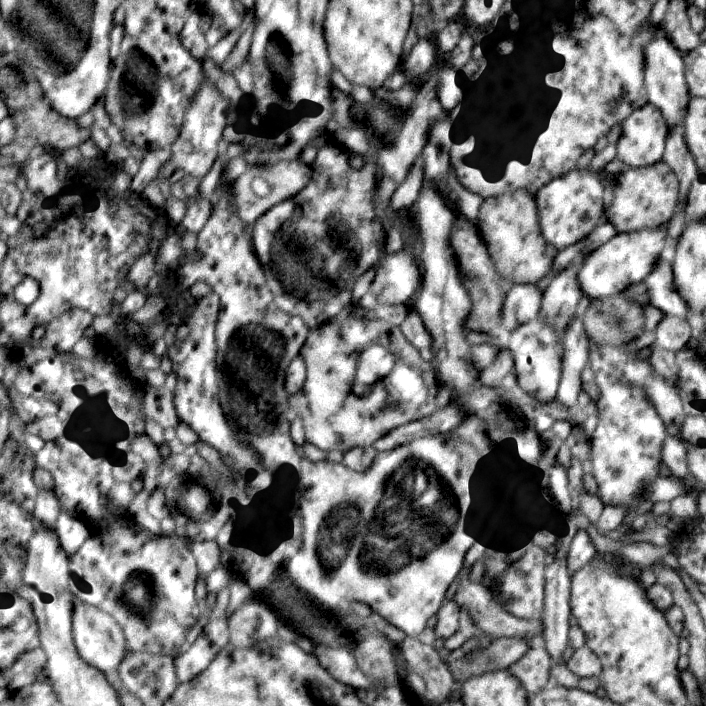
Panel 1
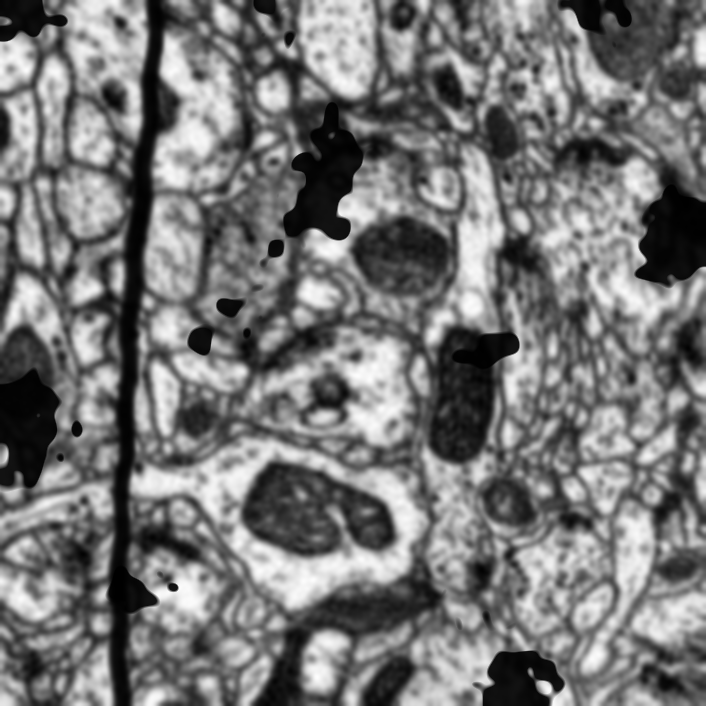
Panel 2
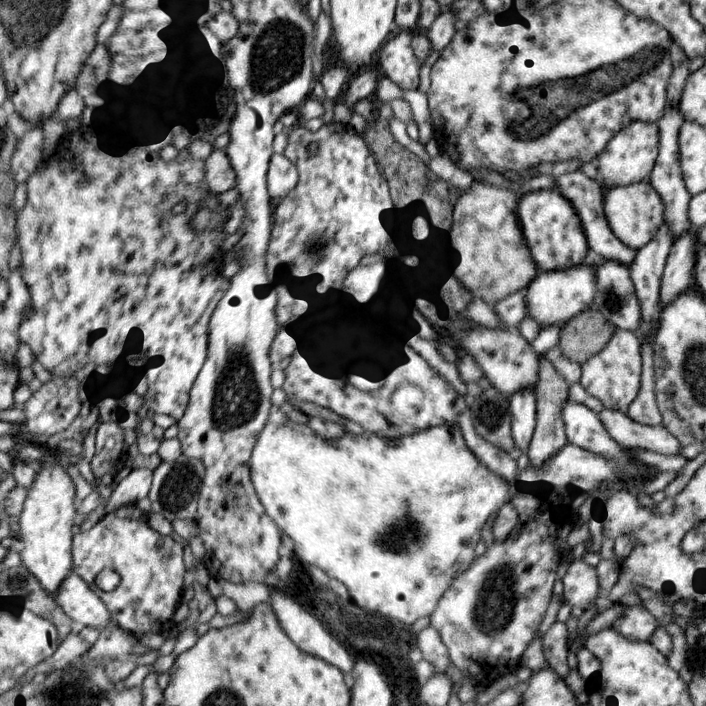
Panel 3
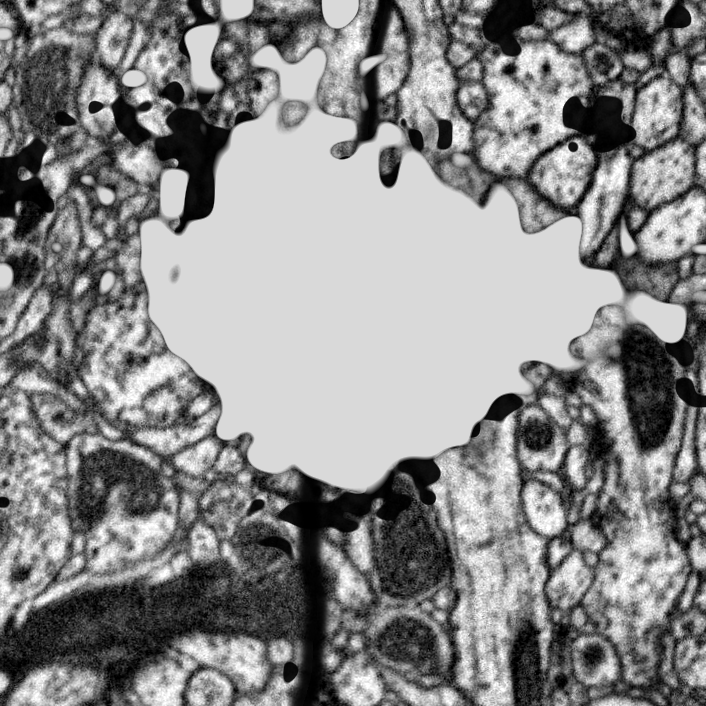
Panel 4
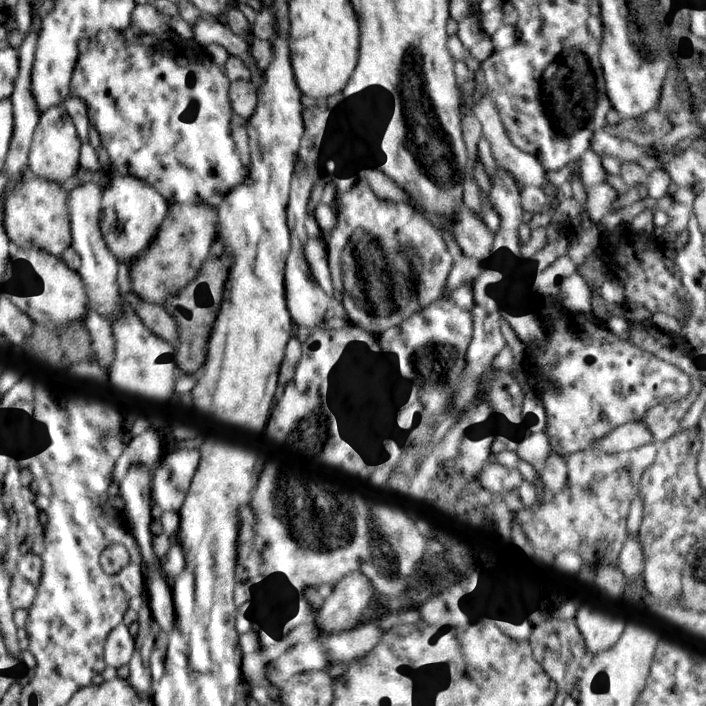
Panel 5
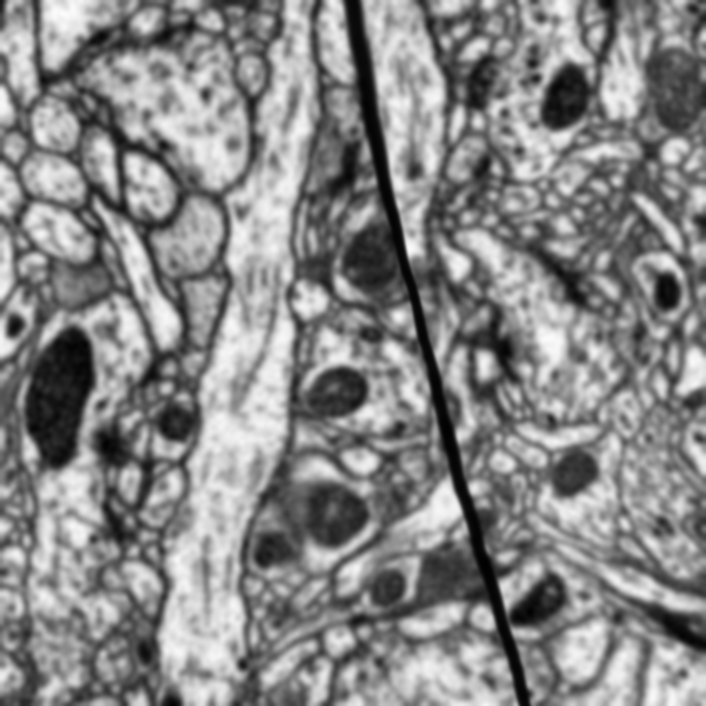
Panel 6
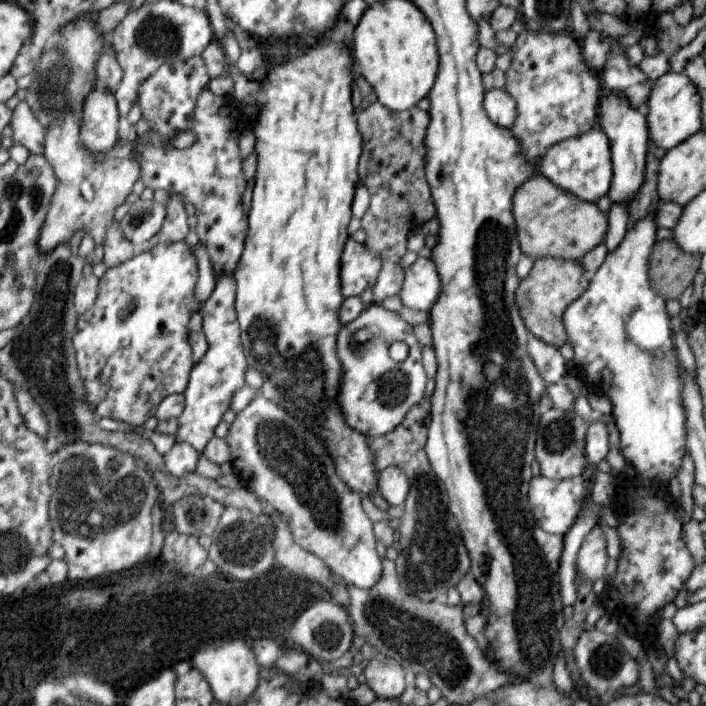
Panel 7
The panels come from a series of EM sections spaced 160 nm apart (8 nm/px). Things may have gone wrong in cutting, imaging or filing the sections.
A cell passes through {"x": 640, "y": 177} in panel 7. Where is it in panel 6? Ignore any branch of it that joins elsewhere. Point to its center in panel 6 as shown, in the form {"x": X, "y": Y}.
{"x": 164, "y": 318}

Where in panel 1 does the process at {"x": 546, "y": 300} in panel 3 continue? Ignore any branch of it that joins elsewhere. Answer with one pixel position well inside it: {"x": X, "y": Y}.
{"x": 625, "y": 259}

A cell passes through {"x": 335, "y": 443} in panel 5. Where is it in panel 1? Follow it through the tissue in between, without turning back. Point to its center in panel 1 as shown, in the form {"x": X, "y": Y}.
{"x": 332, "y": 419}

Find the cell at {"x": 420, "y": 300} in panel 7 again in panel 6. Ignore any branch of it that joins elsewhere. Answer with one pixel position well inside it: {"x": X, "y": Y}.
{"x": 311, "y": 300}

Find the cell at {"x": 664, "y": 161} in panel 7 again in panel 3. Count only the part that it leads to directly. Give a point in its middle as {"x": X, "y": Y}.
{"x": 634, "y": 212}

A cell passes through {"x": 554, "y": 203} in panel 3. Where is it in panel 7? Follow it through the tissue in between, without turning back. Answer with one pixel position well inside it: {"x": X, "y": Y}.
{"x": 582, "y": 166}

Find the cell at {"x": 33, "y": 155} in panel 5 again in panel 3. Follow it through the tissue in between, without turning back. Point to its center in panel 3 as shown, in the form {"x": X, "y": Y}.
{"x": 629, "y": 158}

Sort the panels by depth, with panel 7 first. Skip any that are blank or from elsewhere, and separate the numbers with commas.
7, 4, 6, 5, 1, 2, 3

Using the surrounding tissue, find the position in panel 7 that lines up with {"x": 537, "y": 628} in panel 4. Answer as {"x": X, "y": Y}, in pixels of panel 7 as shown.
{"x": 545, "y": 629}

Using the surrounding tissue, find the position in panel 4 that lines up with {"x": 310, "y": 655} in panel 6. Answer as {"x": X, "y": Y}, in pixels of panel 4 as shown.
{"x": 367, "y": 680}

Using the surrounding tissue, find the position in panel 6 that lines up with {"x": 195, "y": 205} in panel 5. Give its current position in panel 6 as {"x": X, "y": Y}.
{"x": 214, "y": 206}

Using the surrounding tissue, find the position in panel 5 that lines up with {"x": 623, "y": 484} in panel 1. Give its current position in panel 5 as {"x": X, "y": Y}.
{"x": 88, "y": 456}

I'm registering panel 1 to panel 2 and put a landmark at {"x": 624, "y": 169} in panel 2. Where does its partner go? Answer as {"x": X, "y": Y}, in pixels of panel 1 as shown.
{"x": 57, "y": 171}

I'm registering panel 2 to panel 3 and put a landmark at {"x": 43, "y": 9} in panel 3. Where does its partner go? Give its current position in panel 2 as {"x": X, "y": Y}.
{"x": 618, "y": 32}

